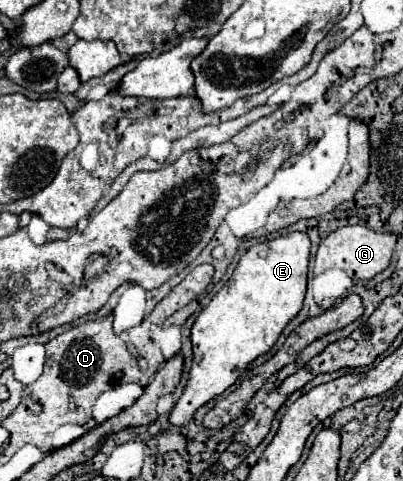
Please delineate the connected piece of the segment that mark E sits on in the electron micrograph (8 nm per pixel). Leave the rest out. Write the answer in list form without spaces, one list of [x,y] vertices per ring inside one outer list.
[[[300,231],[252,245],[242,255],[230,281],[214,295],[208,307],[194,321],[190,335],[194,363],[184,393],[170,413],[172,425],[186,425],[198,407],[222,395],[258,355],[268,353],[276,345],[282,329],[302,309],[308,257],[310,239]]]

